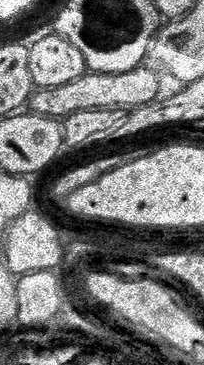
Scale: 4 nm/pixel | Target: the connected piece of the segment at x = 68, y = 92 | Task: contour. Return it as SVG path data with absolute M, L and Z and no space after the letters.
M154 66L128 70L128 74L100 74L87 70L80 78L68 82L65 86L37 89L34 97L30 99L28 108L35 116L59 122L72 118L72 114L88 114L92 110L112 110L129 114L155 103L162 96L161 79L163 80L163 77L159 69Z

